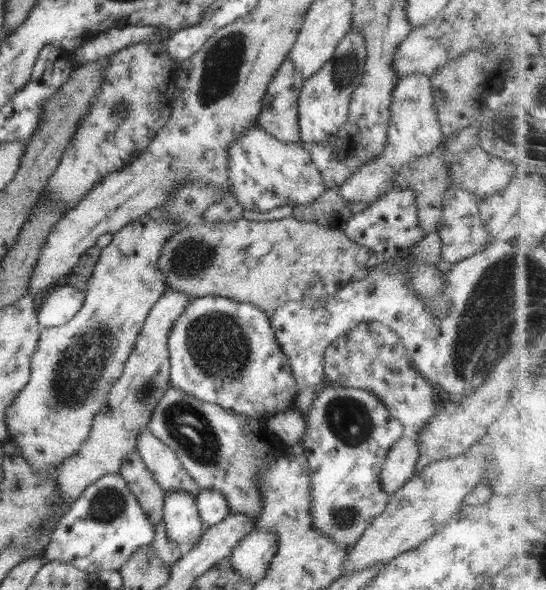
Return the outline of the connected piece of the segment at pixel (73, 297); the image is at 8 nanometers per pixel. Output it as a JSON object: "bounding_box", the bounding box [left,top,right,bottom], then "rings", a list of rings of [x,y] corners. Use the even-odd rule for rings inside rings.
{"bounding_box":[37,284,85,328],"rings":[[[70,284],[54,286],[37,302],[37,320],[42,328],[68,323],[82,307],[85,292]]]}

